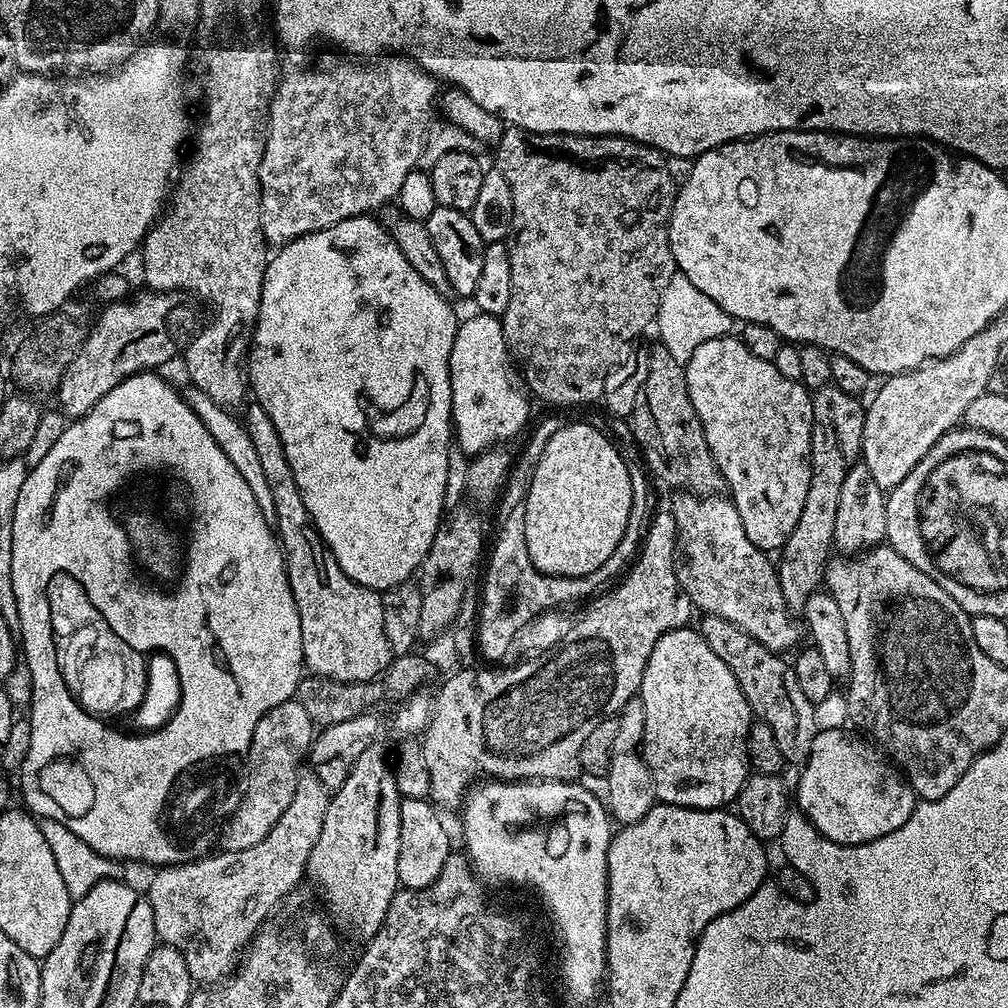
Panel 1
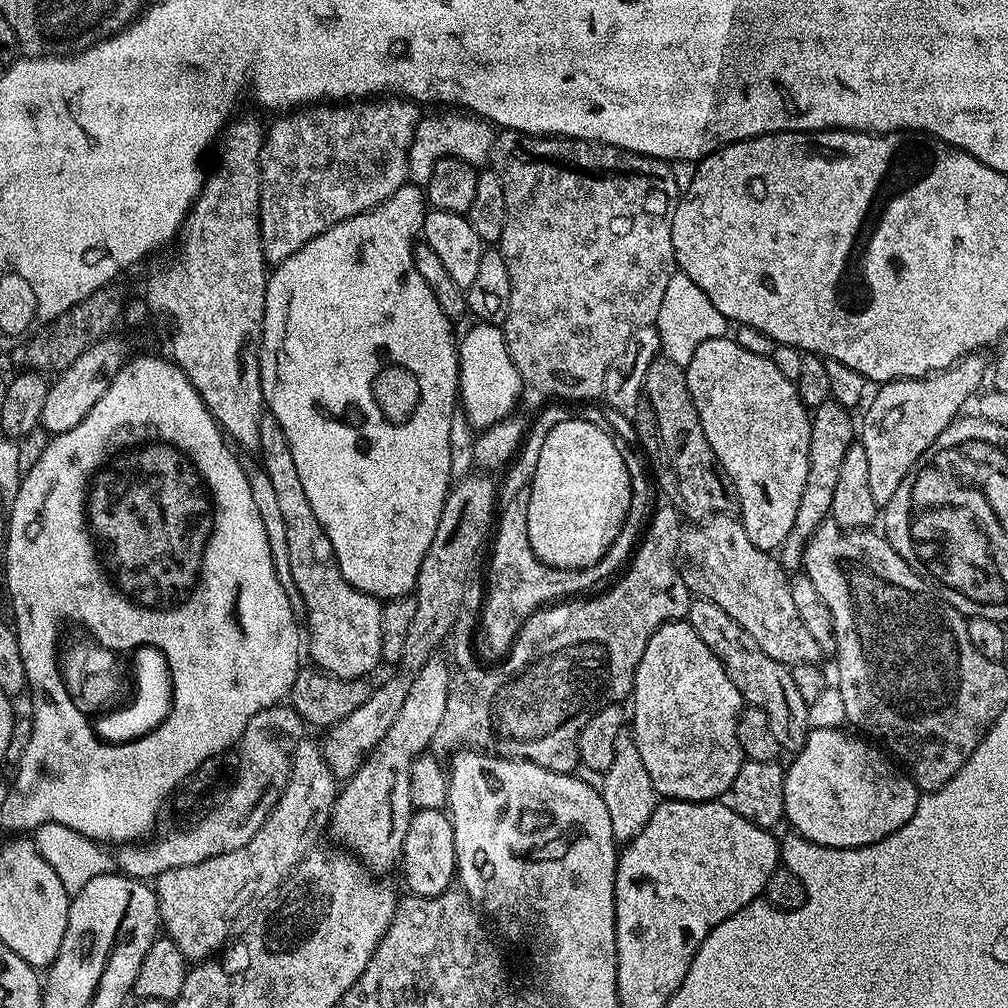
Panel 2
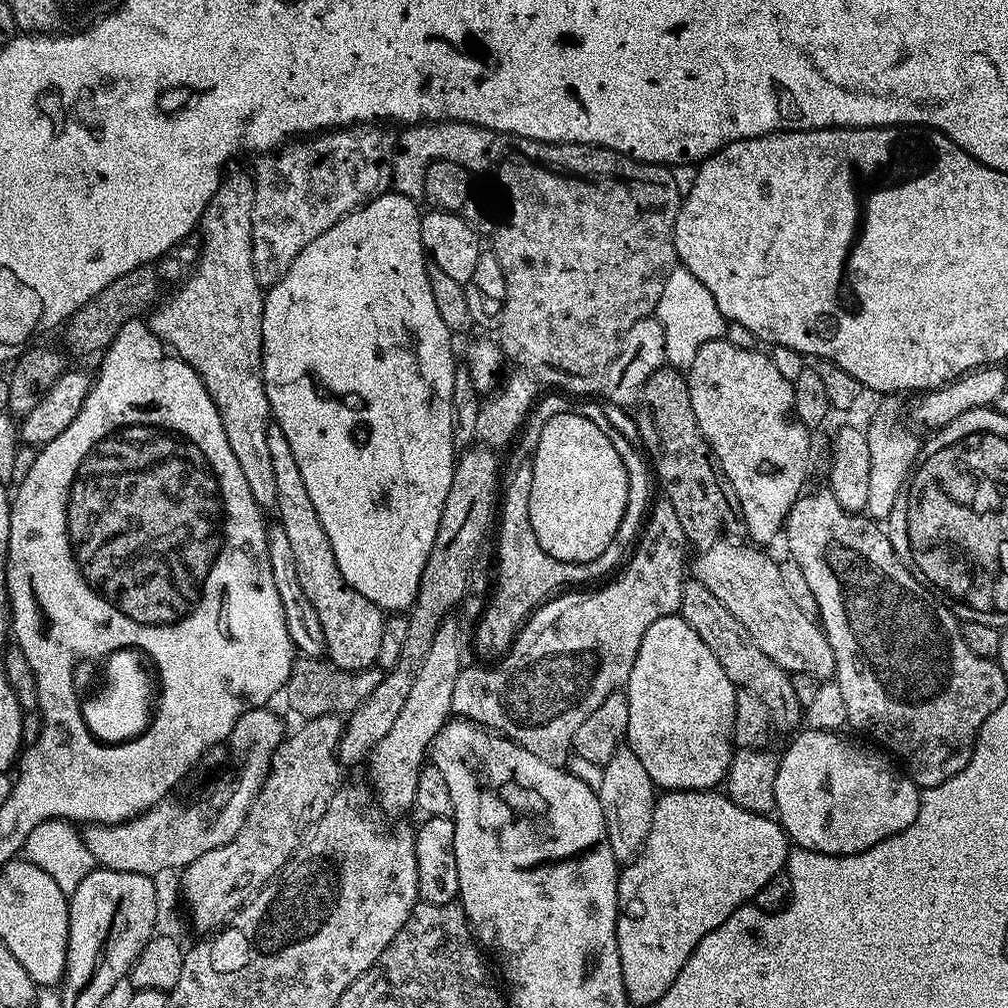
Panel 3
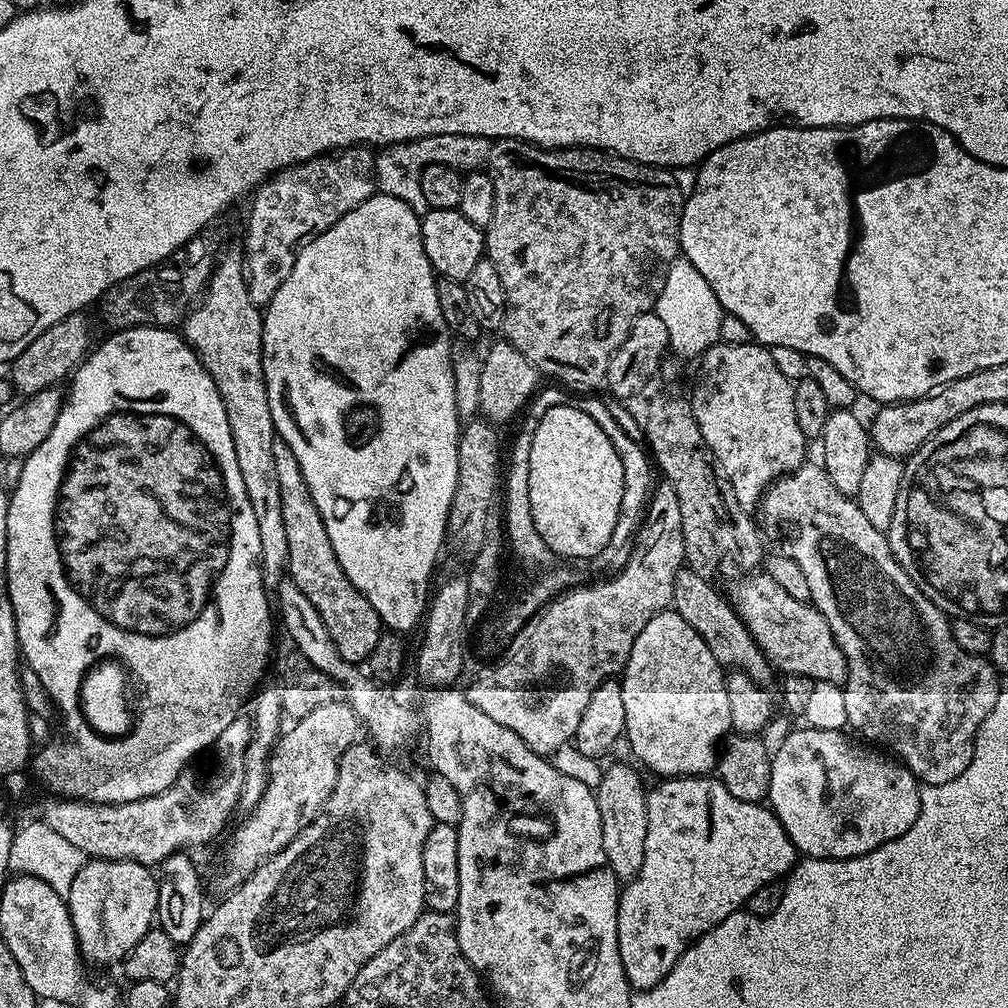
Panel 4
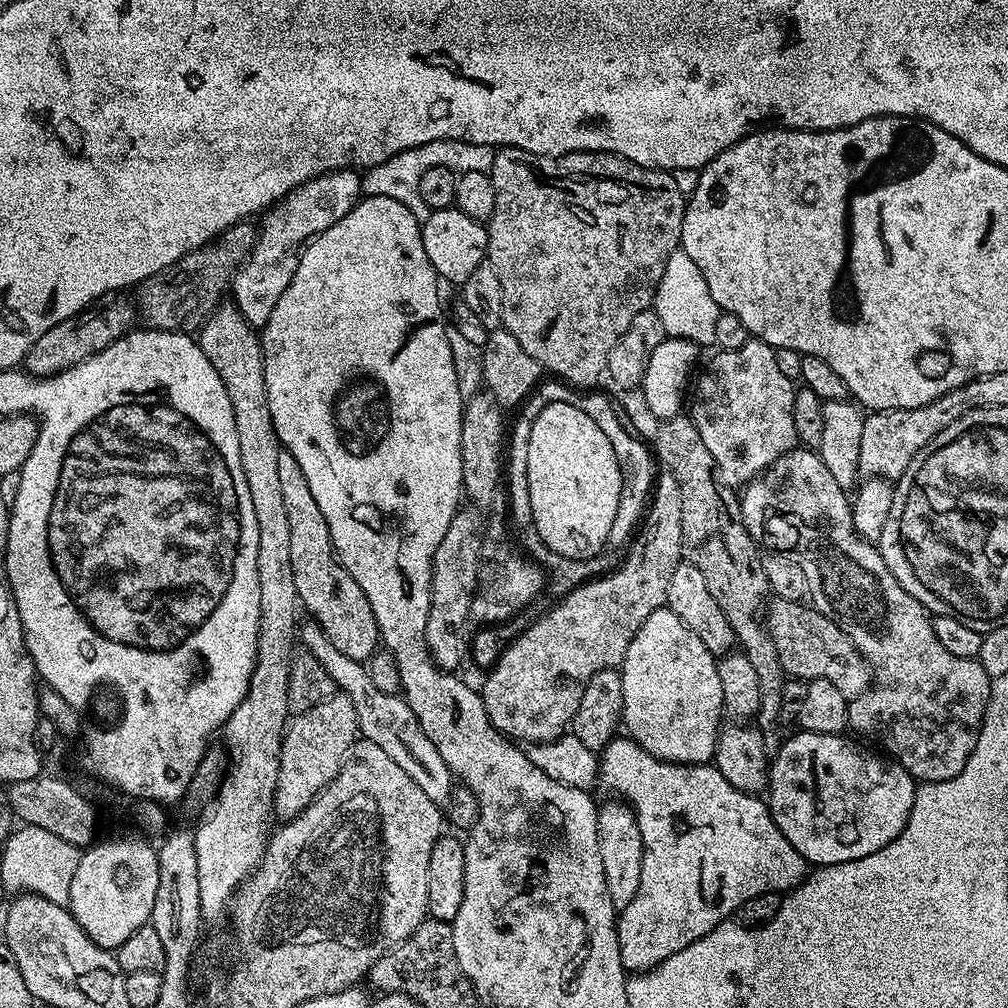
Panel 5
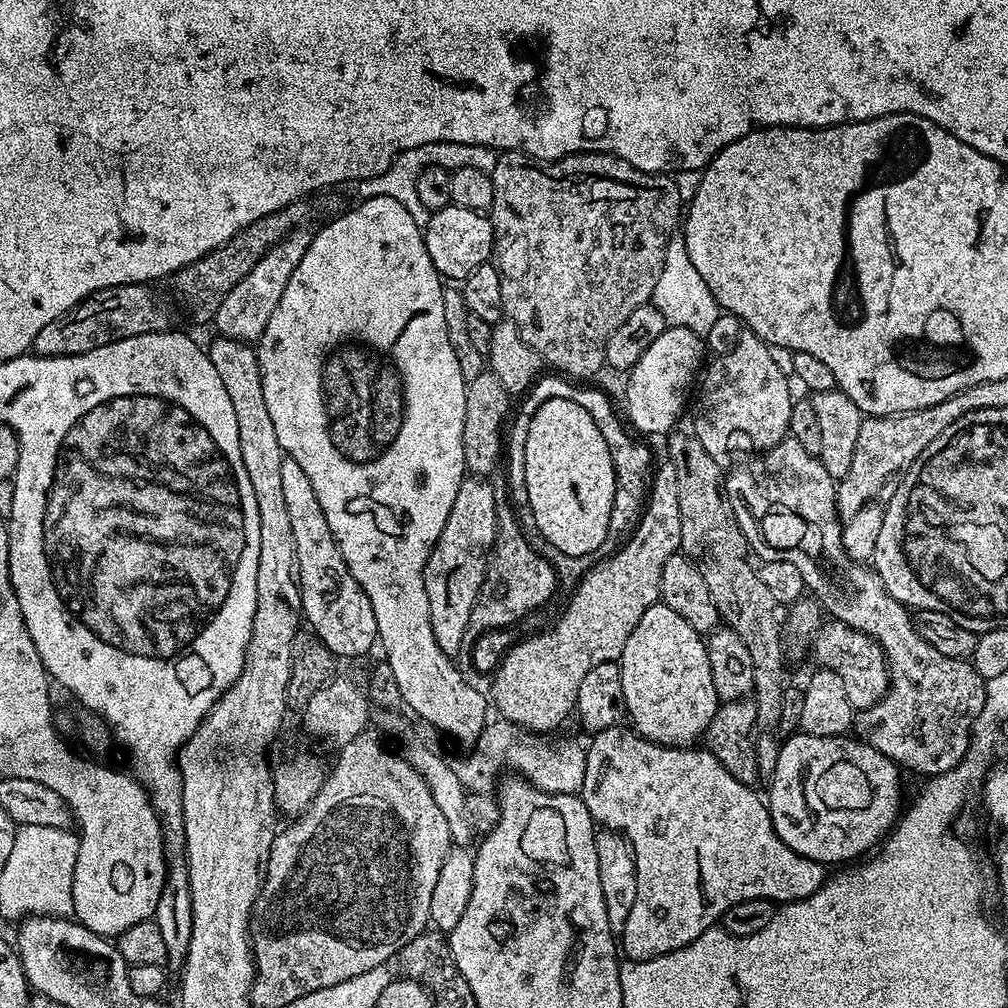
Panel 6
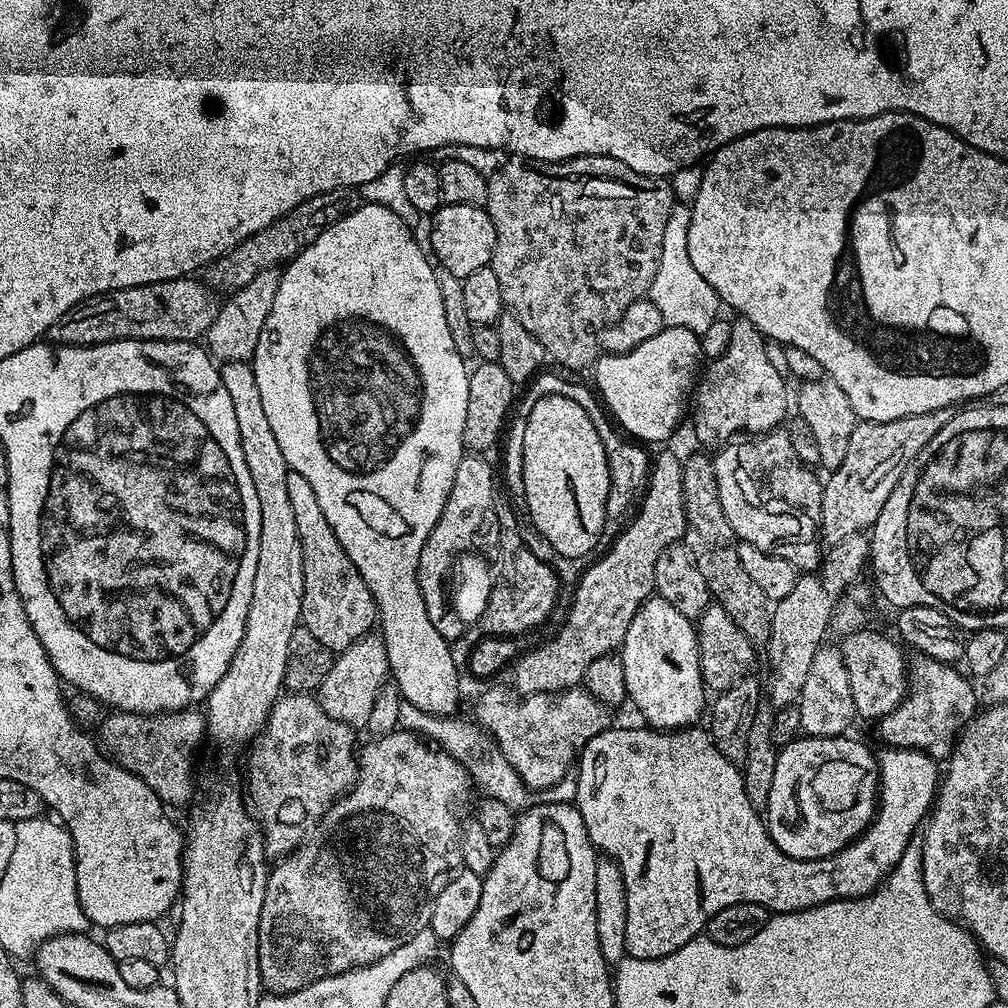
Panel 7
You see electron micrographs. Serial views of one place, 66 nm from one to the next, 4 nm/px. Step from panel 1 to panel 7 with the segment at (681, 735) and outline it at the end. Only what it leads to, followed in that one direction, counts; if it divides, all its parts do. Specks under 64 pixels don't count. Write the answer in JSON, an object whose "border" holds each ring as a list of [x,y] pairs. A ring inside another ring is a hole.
{"border":[[[651,595],[645,600],[644,605],[634,614],[630,622],[630,630],[626,630],[624,643],[618,649],[622,666],[626,670],[626,690],[628,700],[638,711],[644,715],[643,723],[649,728],[657,730],[683,730],[695,725],[700,715],[705,715],[706,689],[702,670],[700,669],[700,655],[696,641],[696,626],[693,621],[687,620],[670,602],[661,596]]]}

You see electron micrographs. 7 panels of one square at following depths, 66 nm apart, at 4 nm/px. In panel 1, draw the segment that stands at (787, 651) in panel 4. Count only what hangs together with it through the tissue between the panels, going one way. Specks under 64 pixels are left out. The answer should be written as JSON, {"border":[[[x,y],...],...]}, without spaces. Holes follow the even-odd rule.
{"border":[[[681,491],[677,496],[680,497],[670,505],[676,523],[676,577],[682,590],[686,590],[693,609],[709,616],[726,618],[726,622],[734,622],[739,628],[746,630],[746,634],[762,642],[762,646],[766,646],[771,652],[784,654],[787,653],[787,648],[795,649],[801,643],[799,640],[802,628],[798,620],[796,625],[796,620],[792,617],[795,615],[790,611],[782,594],[777,565],[768,561],[769,553],[765,549],[754,546],[754,542],[746,538],[742,518],[738,518],[738,510],[732,505],[731,499],[720,494],[693,494],[685,491]]]}

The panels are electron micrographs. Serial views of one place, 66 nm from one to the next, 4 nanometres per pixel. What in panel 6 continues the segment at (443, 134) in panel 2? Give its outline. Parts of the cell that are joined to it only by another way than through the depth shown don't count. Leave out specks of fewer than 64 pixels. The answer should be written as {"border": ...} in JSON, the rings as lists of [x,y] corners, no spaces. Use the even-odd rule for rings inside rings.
{"border":[[[439,140],[438,142],[430,142],[426,147],[414,146],[410,150],[400,152],[392,161],[390,166],[386,166],[386,170],[382,170],[382,174],[378,174],[369,180],[359,181],[360,196],[365,200],[393,200],[394,202],[402,202],[402,206],[413,210],[420,208],[418,202],[418,194],[416,193],[416,183],[418,182],[418,174],[422,174],[425,164],[433,164],[434,166],[442,166],[449,170],[461,168],[462,166],[474,166],[474,170],[482,170],[491,174],[496,165],[497,149],[487,148],[486,146],[478,146],[477,144],[467,144],[466,142],[446,142]]]}

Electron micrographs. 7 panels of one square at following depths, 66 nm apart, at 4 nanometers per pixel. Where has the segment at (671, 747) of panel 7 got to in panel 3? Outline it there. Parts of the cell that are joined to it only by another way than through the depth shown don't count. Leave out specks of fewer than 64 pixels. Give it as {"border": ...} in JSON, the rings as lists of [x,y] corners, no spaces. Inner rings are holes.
{"border":[[[720,790],[706,792],[665,791],[657,799],[650,834],[646,838],[644,848],[640,851],[640,855],[625,867],[628,869],[625,872],[623,869],[618,876],[618,910],[620,913],[616,915],[616,941],[622,962],[622,982],[628,995],[629,1005],[644,1004],[644,1006],[650,1006],[654,1002],[658,1002],[658,998],[662,998],[662,994],[666,994],[666,990],[670,990],[674,978],[678,978],[682,966],[686,966],[690,954],[694,954],[698,942],[702,942],[702,938],[706,938],[706,934],[710,930],[722,926],[722,922],[726,922],[726,918],[730,918],[730,914],[734,914],[734,910],[749,903],[755,897],[756,892],[762,890],[762,886],[766,886],[766,882],[770,882],[770,878],[785,871],[790,851],[789,842],[787,833],[771,815],[759,816],[750,810],[742,810],[742,806],[735,804],[728,795]]]}

